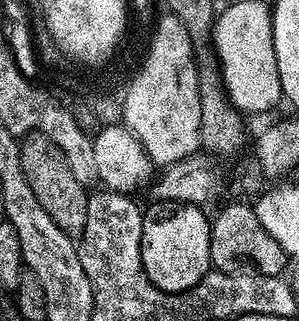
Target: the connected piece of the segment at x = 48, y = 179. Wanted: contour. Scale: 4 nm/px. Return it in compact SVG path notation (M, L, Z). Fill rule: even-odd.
M29 132L19 141L22 174L26 174L26 182L30 182L30 190L34 190L34 198L42 202L42 210L54 218L54 226L62 230L62 234L79 238L82 230L86 230L86 206L89 193L86 185L74 178L74 170L70 170L70 162L66 162L66 154L62 154L59 146L51 136L42 132Z

